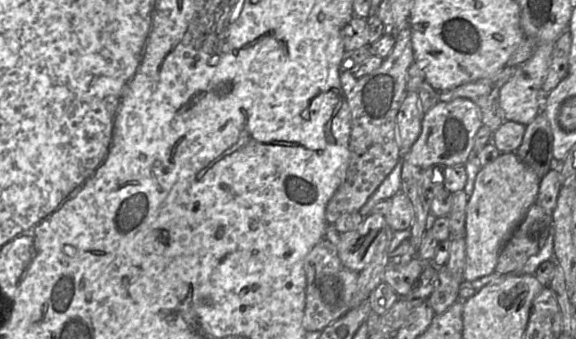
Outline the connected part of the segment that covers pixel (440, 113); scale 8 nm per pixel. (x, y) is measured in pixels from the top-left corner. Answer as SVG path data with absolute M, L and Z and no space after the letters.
M457 98L451 102L439 101L423 115L422 131L409 151L409 159L422 170L434 165L465 166L473 156L474 138L482 125L481 110L471 100Z

